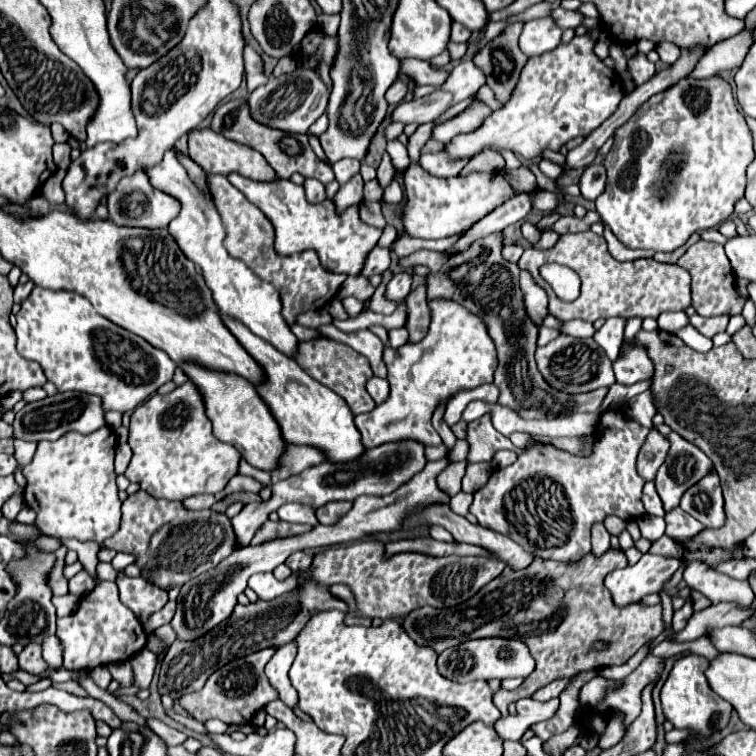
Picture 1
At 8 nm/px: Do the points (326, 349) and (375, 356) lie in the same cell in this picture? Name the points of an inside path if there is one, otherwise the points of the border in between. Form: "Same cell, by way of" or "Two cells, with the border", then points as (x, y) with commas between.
Two cells, with the border (321, 336), (342, 342), (365, 356), (370, 362), (374, 375)

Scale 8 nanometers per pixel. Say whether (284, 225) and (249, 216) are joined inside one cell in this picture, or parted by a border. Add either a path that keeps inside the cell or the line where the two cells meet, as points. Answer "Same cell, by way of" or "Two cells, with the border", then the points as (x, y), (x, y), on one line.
Two cells, with the border (230, 182), (271, 221), (275, 229), (274, 247), (279, 254), (291, 255), (298, 254), (306, 249), (316, 250)

